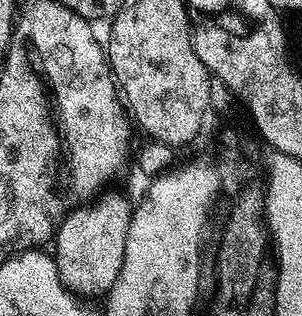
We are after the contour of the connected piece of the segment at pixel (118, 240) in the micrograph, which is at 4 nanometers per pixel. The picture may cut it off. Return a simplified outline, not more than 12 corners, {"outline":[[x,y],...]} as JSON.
{"outline":[[107,192],[73,207],[54,237],[60,280],[103,297],[134,208]]}

